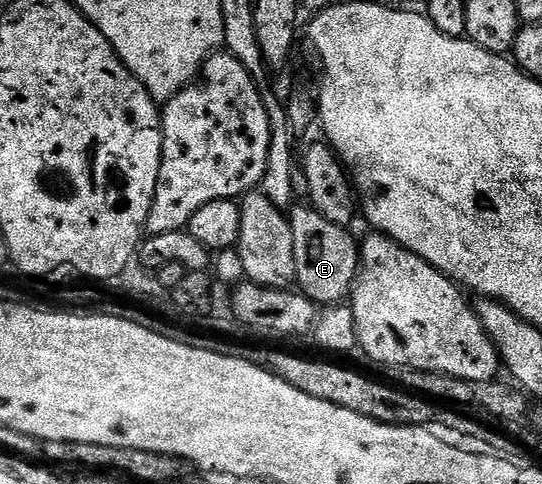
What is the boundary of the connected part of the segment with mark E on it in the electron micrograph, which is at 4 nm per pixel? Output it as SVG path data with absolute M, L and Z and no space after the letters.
M294 206L288 216L291 237L295 237L295 283L300 294L318 305L342 302L352 292L361 266L358 240L353 240L346 228L327 221L312 206Z

